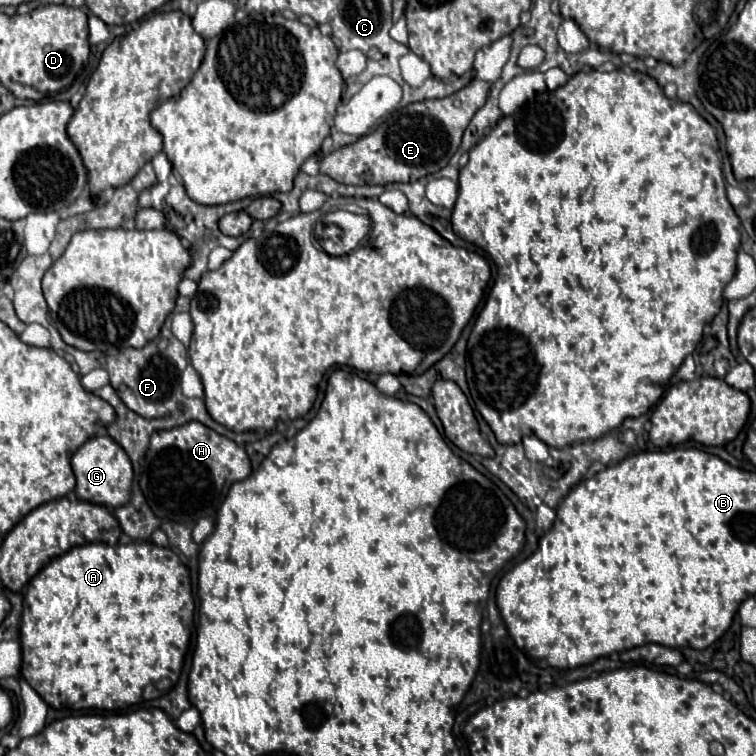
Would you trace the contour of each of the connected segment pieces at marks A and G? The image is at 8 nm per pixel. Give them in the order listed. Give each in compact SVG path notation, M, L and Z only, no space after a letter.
M132 542L132 544L116 544L116 546L108 546L108 544L76 546L68 552L64 552L62 556L50 560L26 586L22 626L20 626L22 676L40 694L40 698L52 708L68 706L70 710L94 708L94 710L100 710L100 712L112 712L112 710L122 710L126 706L134 706L134 704L142 702L142 698L146 698L146 694L150 694L150 698L160 696L160 690L156 686L162 680L168 686L178 680L182 660L184 660L188 640L190 640L192 618L194 618L194 598L192 598L192 588L190 588L190 572L172 548L154 546L152 542Z
M94 436L88 442L84 442L72 456L72 470L76 478L74 492L80 500L92 502L92 504L102 504L102 506L122 506L130 500L130 488L134 476L130 458L126 450L118 444L112 442L108 436Z

